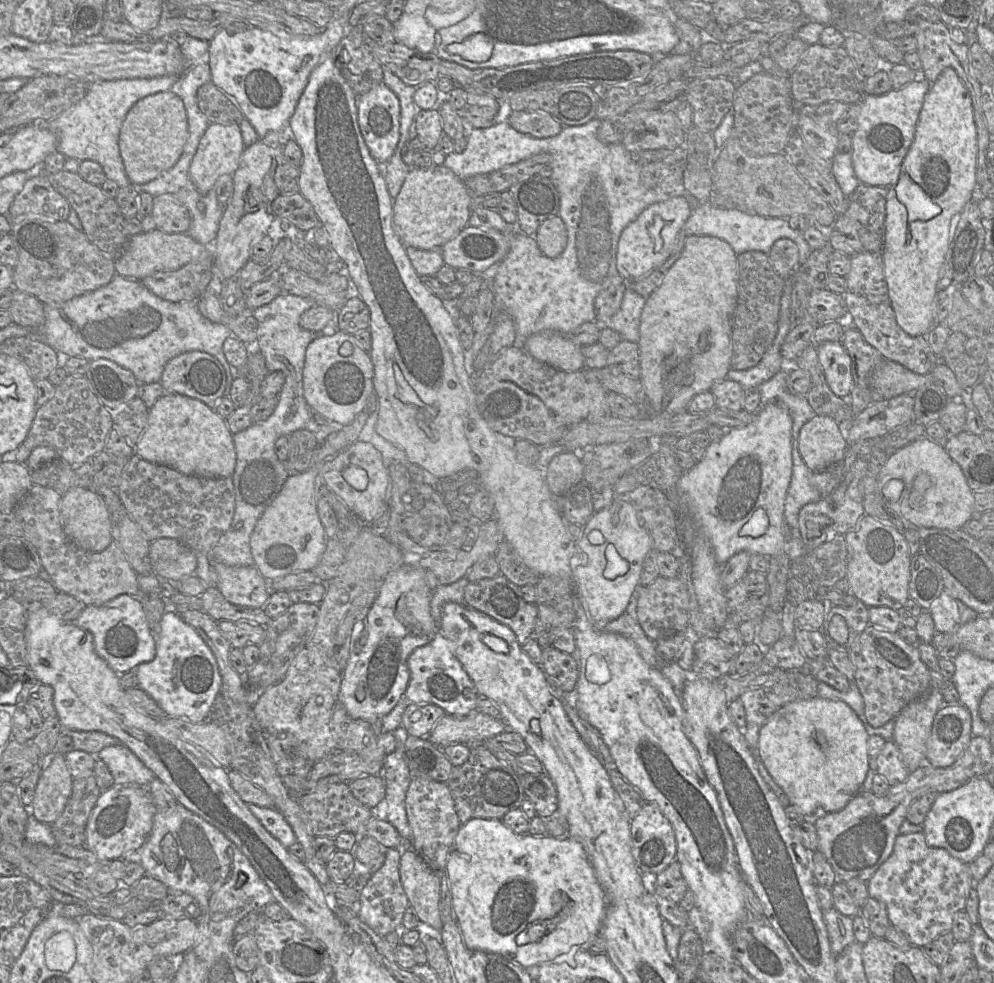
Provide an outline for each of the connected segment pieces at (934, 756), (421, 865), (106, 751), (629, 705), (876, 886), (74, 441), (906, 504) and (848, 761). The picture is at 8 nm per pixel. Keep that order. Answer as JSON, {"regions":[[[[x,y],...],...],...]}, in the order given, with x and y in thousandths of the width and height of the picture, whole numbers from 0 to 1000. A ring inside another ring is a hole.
{"regions":[[[[949,716],[942,724],[932,756],[932,771],[940,780],[959,777],[974,759],[977,747],[977,727],[968,717]]],[[[414,863],[404,867],[401,883],[406,907],[422,937],[443,949],[446,939],[443,931],[442,888]]],[[[123,756],[104,761],[98,770],[108,778],[115,799],[136,798],[149,802],[155,791],[145,776]]],[[[580,608],[580,620],[579,629],[576,635],[576,643],[578,648],[578,662],[575,665],[581,673],[582,688],[580,697],[578,700],[579,704],[579,716],[578,720],[581,726],[592,734],[597,741],[599,741],[604,747],[607,755],[613,762],[615,770],[618,774],[618,780],[626,787],[626,789],[636,798],[645,807],[649,816],[658,816],[662,819],[666,828],[674,836],[680,854],[680,875],[684,879],[686,891],[692,901],[692,904],[698,908],[699,922],[704,925],[708,933],[713,939],[712,948],[712,960],[708,961],[709,969],[719,969],[725,975],[731,978],[739,978],[734,952],[738,943],[747,935],[753,932],[749,926],[748,909],[747,909],[747,897],[748,893],[742,880],[742,871],[738,861],[737,854],[730,840],[728,830],[718,803],[713,798],[709,786],[703,775],[701,765],[694,755],[690,747],[688,746],[687,729],[688,720],[685,709],[677,701],[675,695],[666,686],[664,679],[653,678],[644,667],[640,656],[627,646],[612,643],[606,639],[600,638],[592,629],[592,626]]],[[[929,846],[904,847],[897,868],[872,897],[873,910],[890,921],[896,941],[905,945],[920,962],[927,964],[958,946],[960,930],[971,925],[976,905],[980,901],[974,878],[949,863],[936,862]]],[[[67,381],[62,390],[55,394],[52,405],[37,414],[26,446],[10,466],[26,472],[34,456],[49,454],[61,468],[70,473],[82,473],[106,457],[107,448],[114,434],[114,419],[105,414],[96,403],[87,383]]],[[[933,444],[894,463],[882,485],[884,498],[887,501],[897,487],[908,490],[907,511],[903,513],[891,507],[890,511],[916,535],[964,539],[978,526],[980,501],[974,494],[966,474],[954,463],[950,454]]],[[[821,708],[795,714],[779,724],[764,745],[760,764],[779,796],[792,809],[794,817],[803,821],[808,829],[826,831],[849,822],[866,804],[874,783],[873,750],[867,733],[850,714]]]]}

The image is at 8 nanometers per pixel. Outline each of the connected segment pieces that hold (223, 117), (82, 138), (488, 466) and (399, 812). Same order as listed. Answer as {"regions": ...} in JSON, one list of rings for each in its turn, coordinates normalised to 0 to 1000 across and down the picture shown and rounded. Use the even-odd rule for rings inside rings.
{"regions":[[[[213,82],[200,89],[198,105],[211,125],[241,127],[245,120],[241,110]]],[[[165,76],[153,79],[95,82],[89,86],[86,98],[79,104],[42,127],[57,138],[56,154],[66,161],[99,165],[103,169],[107,181],[116,184],[121,191],[127,190],[132,185],[126,175],[120,153],[121,131],[126,118],[139,102],[155,95],[172,93],[179,77]]],[[[334,54],[325,60],[320,66],[318,66],[312,74],[310,83],[299,104],[296,115],[291,122],[291,126],[293,131],[293,139],[300,145],[304,153],[300,195],[302,195],[314,209],[324,231],[327,232],[331,239],[333,251],[349,271],[351,284],[356,290],[356,297],[359,298],[359,300],[366,306],[372,315],[371,337],[374,345],[372,363],[376,372],[376,399],[381,408],[381,419],[379,422],[377,439],[392,451],[403,456],[408,462],[411,470],[410,472],[419,472],[442,487],[453,484],[467,477],[478,478],[481,483],[480,489],[483,491],[483,494],[490,498],[496,506],[498,516],[497,527],[500,529],[501,535],[505,540],[508,549],[519,558],[526,572],[533,578],[539,580],[545,586],[559,585],[574,590],[575,578],[573,569],[581,562],[580,551],[573,544],[571,533],[568,531],[564,521],[559,515],[558,507],[553,501],[548,488],[547,477],[541,474],[541,467],[540,471],[524,469],[518,459],[519,447],[508,444],[496,437],[490,431],[481,417],[478,398],[474,393],[472,380],[468,374],[468,358],[465,355],[461,344],[461,337],[457,327],[457,318],[452,313],[451,309],[447,309],[441,301],[435,299],[426,290],[423,281],[419,278],[412,267],[412,263],[408,257],[408,251],[403,246],[398,234],[396,233],[394,226],[394,201],[389,193],[388,184],[386,178],[384,177],[384,170],[374,160],[364,139],[359,121],[359,101],[360,99],[338,67]]],[[[403,739],[394,745],[397,750],[397,759],[393,765],[386,769],[382,786],[387,797],[388,834],[406,854],[413,858],[413,842],[407,822],[412,787],[408,776],[406,757],[411,747]]]]}

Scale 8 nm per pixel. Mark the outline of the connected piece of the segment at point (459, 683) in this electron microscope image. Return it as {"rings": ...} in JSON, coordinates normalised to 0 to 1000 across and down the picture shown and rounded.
{"rings":[[[444,643],[437,650],[419,659],[409,670],[412,685],[410,698],[405,710],[408,714],[419,716],[438,716],[449,725],[458,728],[469,728],[478,724],[483,710],[475,692],[457,665],[457,656]]]}

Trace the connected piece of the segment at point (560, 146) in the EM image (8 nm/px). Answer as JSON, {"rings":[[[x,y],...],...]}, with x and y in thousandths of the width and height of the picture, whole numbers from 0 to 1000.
{"rings":[[[598,120],[592,125],[584,128],[566,128],[564,134],[559,138],[551,140],[537,140],[529,136],[519,133],[509,122],[504,122],[497,127],[491,130],[477,130],[473,136],[469,135],[469,132],[466,131],[466,136],[471,139],[471,144],[468,153],[464,156],[455,155],[452,158],[448,159],[447,169],[454,172],[464,183],[468,184],[469,182],[482,178],[490,177],[502,172],[505,172],[511,168],[519,167],[525,163],[533,161],[542,156],[551,156],[554,158],[554,183],[557,186],[559,192],[561,193],[563,199],[563,210],[562,210],[562,221],[566,224],[569,234],[570,234],[570,249],[566,257],[560,262],[551,262],[549,261],[540,250],[538,242],[536,240],[528,239],[526,236],[522,236],[519,231],[515,231],[513,235],[513,252],[508,261],[504,267],[500,280],[498,281],[496,287],[493,290],[493,294],[497,299],[499,317],[501,315],[508,316],[516,323],[519,332],[519,345],[517,347],[517,352],[520,354],[526,355],[526,351],[531,343],[536,340],[544,338],[562,338],[565,340],[572,341],[581,332],[589,328],[600,327],[598,307],[600,301],[607,295],[609,295],[616,288],[617,283],[622,279],[621,275],[621,250],[624,239],[628,232],[633,229],[635,226],[641,223],[641,221],[654,209],[664,205],[672,201],[670,198],[663,195],[662,190],[659,193],[650,191],[644,182],[644,166],[641,166],[637,157],[633,155],[626,145],[616,145],[609,146],[605,144],[601,139],[601,133],[605,128],[606,123]]]}

